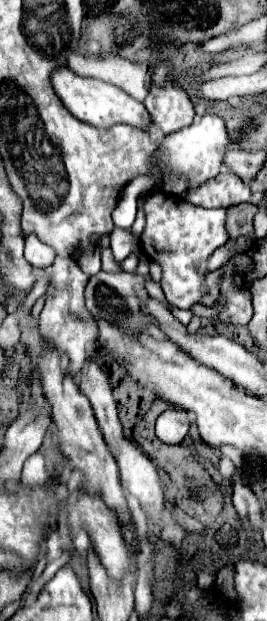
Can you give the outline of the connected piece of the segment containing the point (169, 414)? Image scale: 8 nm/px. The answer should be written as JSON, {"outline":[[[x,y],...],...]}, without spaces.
{"outline":[[[168,408],[156,420],[156,436],[164,444],[180,444],[188,434],[188,428],[190,428],[190,420],[186,410],[182,408]]]}

